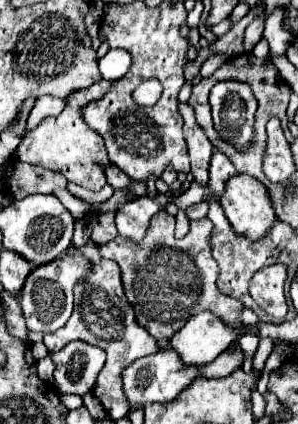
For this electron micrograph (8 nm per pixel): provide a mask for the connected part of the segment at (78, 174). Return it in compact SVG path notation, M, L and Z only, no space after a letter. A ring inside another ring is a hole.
M102 79L98 83L94 83L92 87L86 87L74 95L70 95L68 105L64 107L64 111L58 117L46 117L40 121L40 125L36 125L34 129L30 129L18 149L16 149L16 157L22 163L36 163L36 165L44 165L52 171L64 173L64 177L80 187L92 189L92 191L100 191L106 185L106 175L102 171L102 167L108 163L108 155L106 155L106 147L102 143L102 137L94 131L90 131L90 127L86 127L86 123L82 123L80 117L80 109L94 101L100 99L102 95L106 95L106 91L110 89L110 81Z

